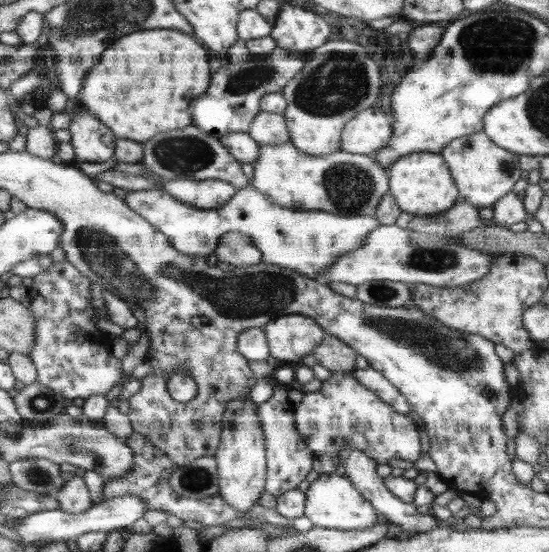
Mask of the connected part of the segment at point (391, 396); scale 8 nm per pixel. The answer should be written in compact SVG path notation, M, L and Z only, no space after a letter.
M357 368L351 371L353 377L365 387L375 391L383 401L387 401L393 410L400 413L413 412L411 404L407 403L407 397L401 394L397 388L395 388L385 375L379 369L365 368L365 370L359 370Z

